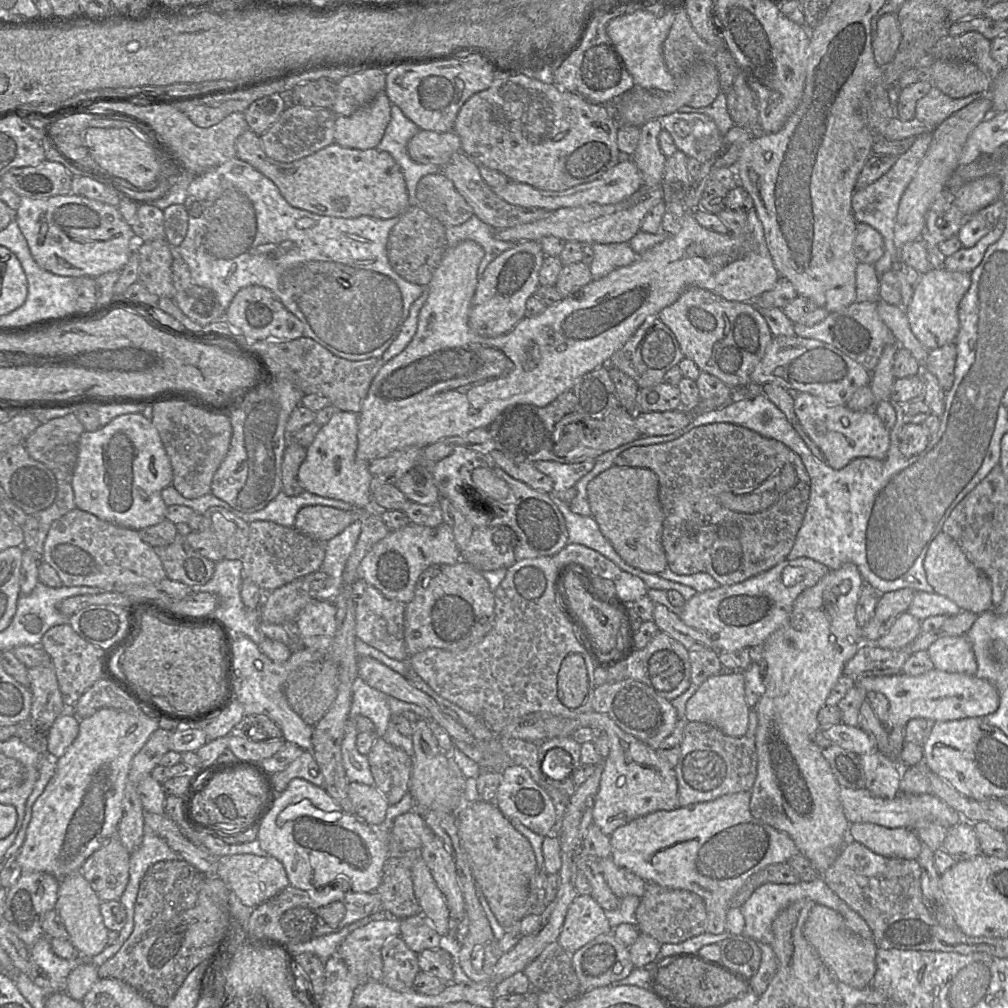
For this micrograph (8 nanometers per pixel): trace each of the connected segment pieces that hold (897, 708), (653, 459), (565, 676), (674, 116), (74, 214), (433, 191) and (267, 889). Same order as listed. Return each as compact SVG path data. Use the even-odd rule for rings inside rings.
M931 669L919 676L898 673L887 676L864 676L856 679L855 686L865 692L880 692L889 702L888 718L884 726L888 731L895 727L905 727L914 718L924 718L933 722L984 717L994 713L999 707L997 689L987 680L975 675L947 673Z
M730 423L707 424L670 442L626 449L616 457L614 466L646 468L656 474L659 501L663 510L662 546L668 568L678 575L708 573L720 586L742 582L785 560L794 545L810 497L811 480L798 454L777 440ZM785 464L794 467L796 483L767 509L747 514L731 511L719 503L718 496L722 492L752 492Z
M577 653L568 654L561 662L557 678L557 695L567 708L577 708L588 691L588 673L584 658Z
M676 111L658 120L671 135L677 149L700 164L714 157L723 145L724 136L714 121L704 114Z
M74 194L47 199L20 197L20 205L15 211L14 219L27 240L31 255L37 264L58 276L96 278L107 272L121 271L137 245L132 226L125 221L118 207Z
M441 172L425 175L419 180L416 205L444 227L461 225L473 215L471 207Z
M253 854L220 856L217 876L236 893L244 905L249 907L257 907L274 898L290 885L283 864L272 856L260 857Z

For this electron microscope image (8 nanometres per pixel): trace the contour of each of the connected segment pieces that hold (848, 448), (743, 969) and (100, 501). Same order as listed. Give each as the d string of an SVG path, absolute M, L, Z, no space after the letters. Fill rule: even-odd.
M799 392L794 411L808 437L820 448L826 463L834 470L843 469L851 461L870 457L885 459L890 447L890 432L873 409L855 412L845 405L829 405L817 397Z
M740 934L726 938L719 946L719 961L735 970L743 980L749 980L757 973L762 955L755 940Z
M142 413L116 417L97 431L84 431L79 439L72 489L76 508L98 519L139 531L166 516L161 491L172 484L173 470L159 433Z

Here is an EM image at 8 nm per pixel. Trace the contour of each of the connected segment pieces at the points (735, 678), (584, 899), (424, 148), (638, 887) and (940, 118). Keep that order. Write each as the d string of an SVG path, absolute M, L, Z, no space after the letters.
M727 669L710 676L698 686L695 693L688 699L685 709L685 718L688 722L707 723L731 737L742 737L746 734L748 714L743 671Z
M577 895L568 908L558 943L570 955L612 928L604 909L590 896Z
M420 130L407 144L408 155L414 162L438 167L444 166L460 150L460 139L453 131Z
M611 857L599 859L599 864L607 885L619 899L627 896L641 898L644 895L646 882L643 879L617 866Z
M936 87L921 98L916 105L915 118L932 128L936 128L947 118L974 102L984 94L972 94L965 98L954 99Z

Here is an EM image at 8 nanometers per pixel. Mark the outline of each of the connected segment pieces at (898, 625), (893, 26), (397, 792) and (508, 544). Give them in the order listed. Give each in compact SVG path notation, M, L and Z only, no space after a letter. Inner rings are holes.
M904 612L875 644L881 648L900 649L908 647L920 633L921 621L908 612Z
M897 13L884 14L877 23L876 36L872 39L874 59L881 68L894 58L902 41Z
M377 737L367 759L374 786L389 805L399 802L409 790L412 757L403 749Z
M507 526L474 528L460 560L478 571L507 569L516 562L516 535Z

